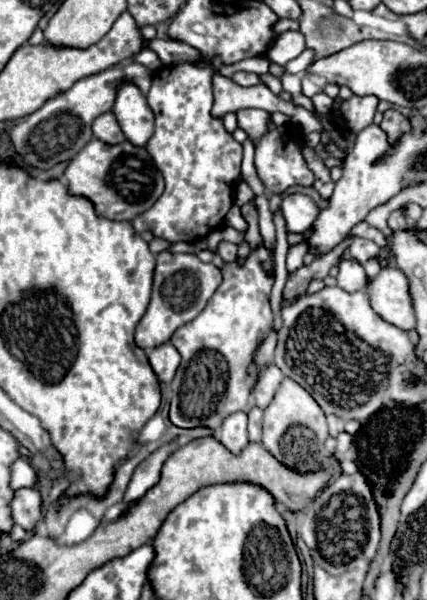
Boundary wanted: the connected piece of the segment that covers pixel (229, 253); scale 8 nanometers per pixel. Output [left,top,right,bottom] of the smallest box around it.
[218,241,238,263]

